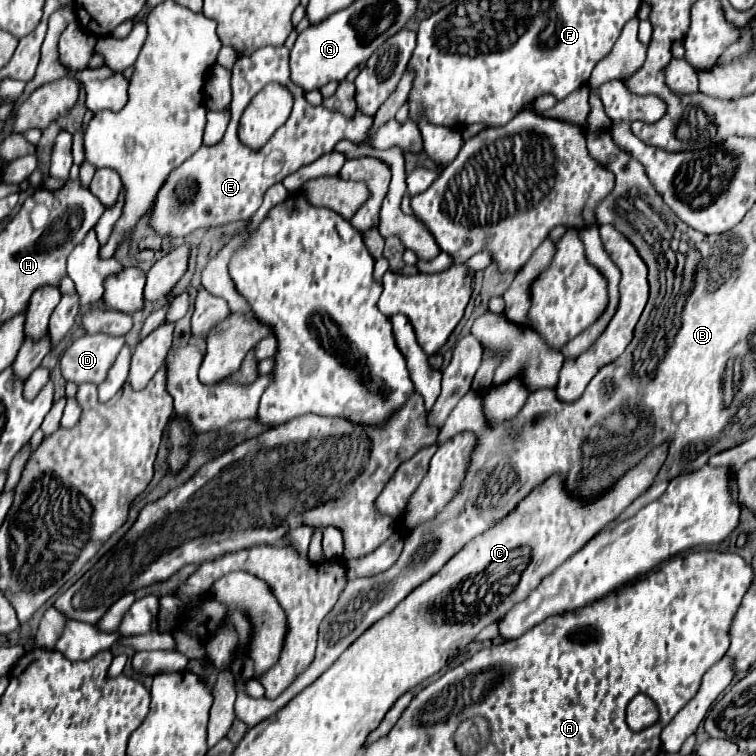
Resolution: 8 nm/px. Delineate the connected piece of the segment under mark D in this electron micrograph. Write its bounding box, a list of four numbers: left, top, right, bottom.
[60,334,124,384]

